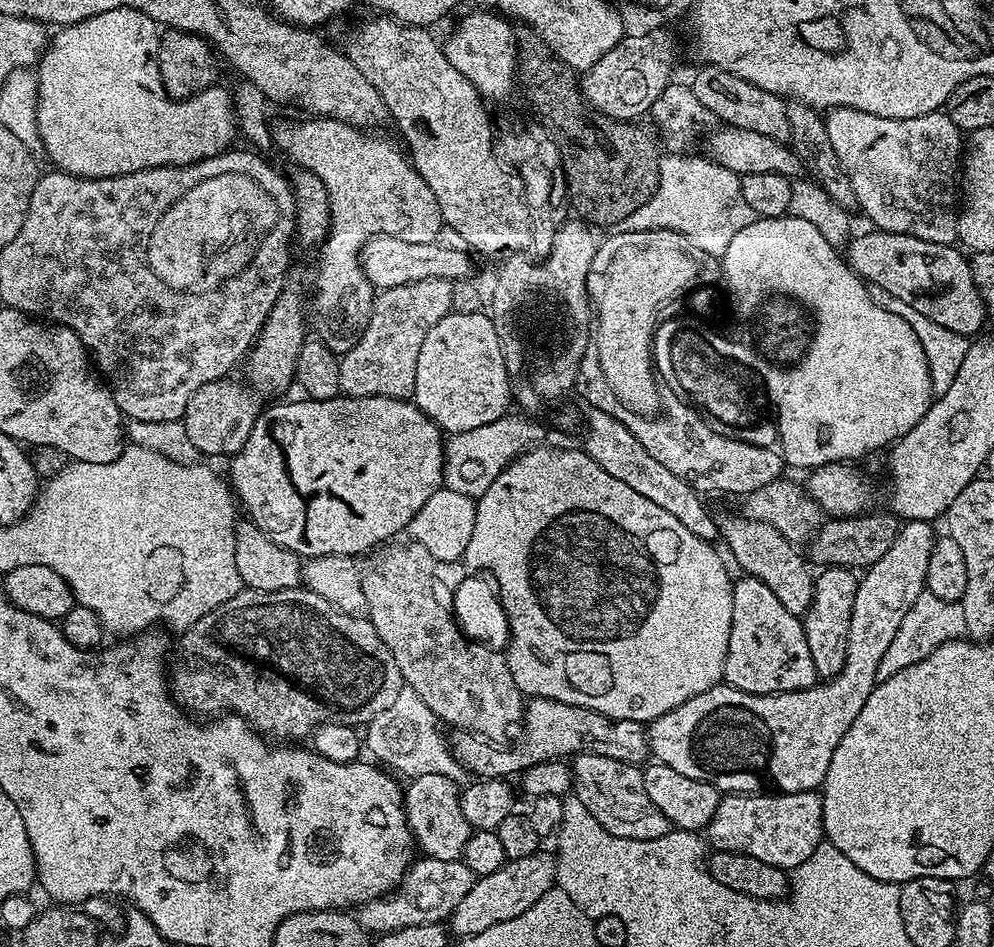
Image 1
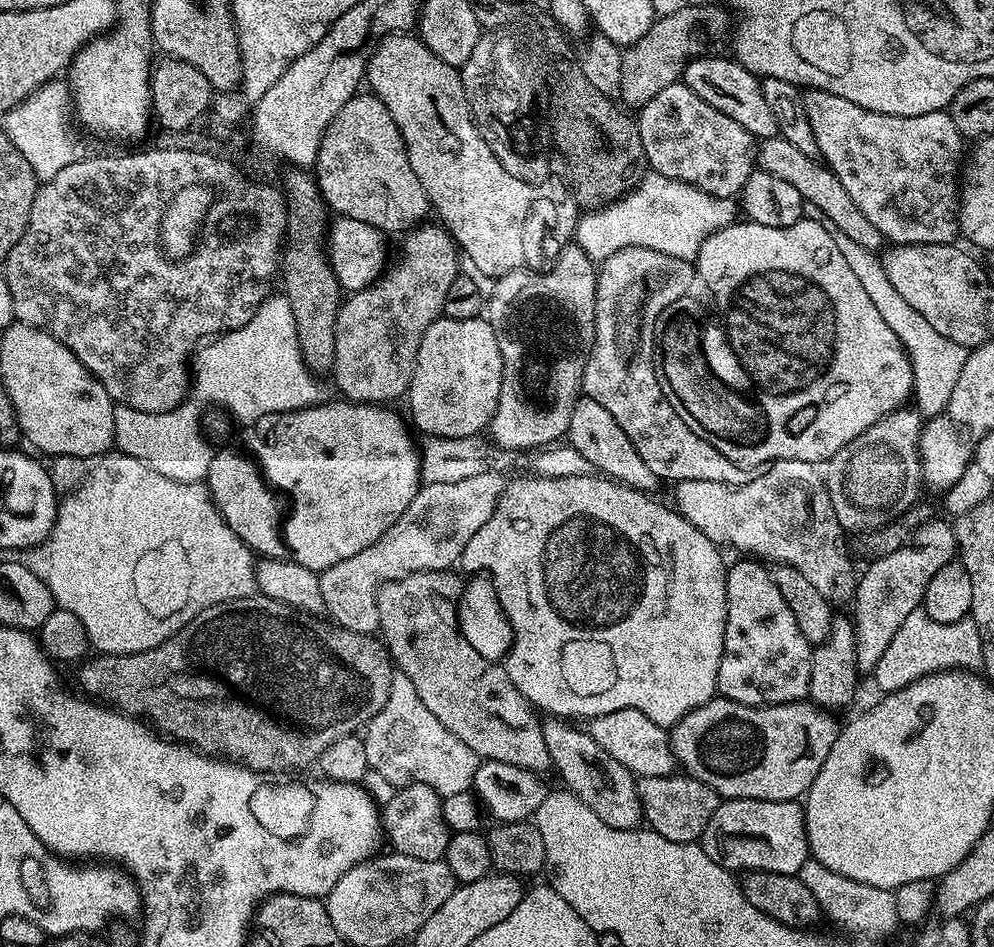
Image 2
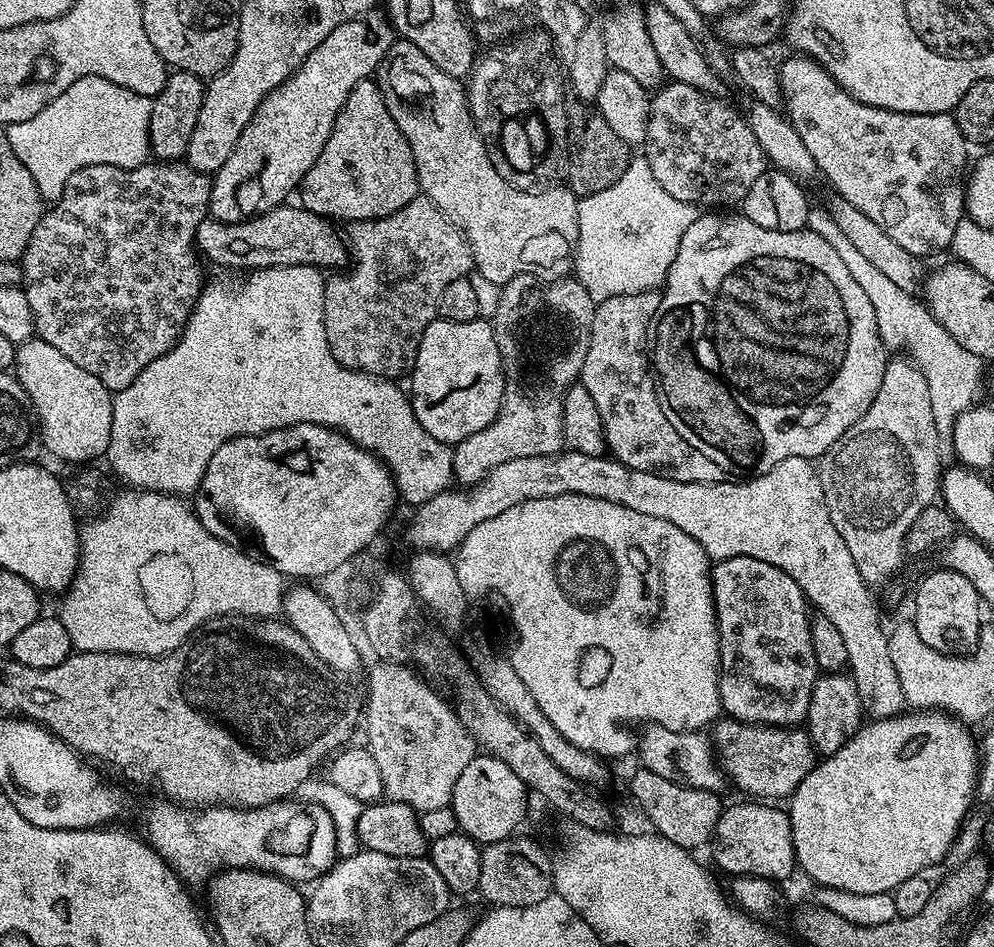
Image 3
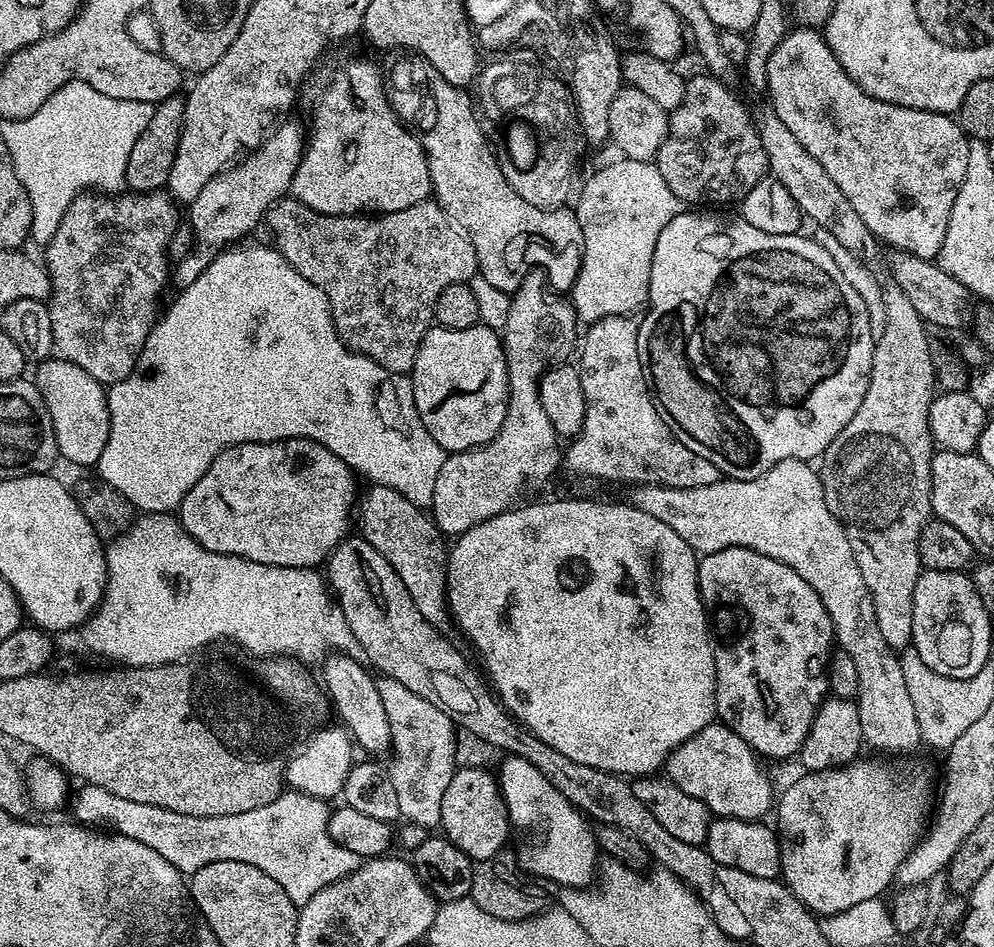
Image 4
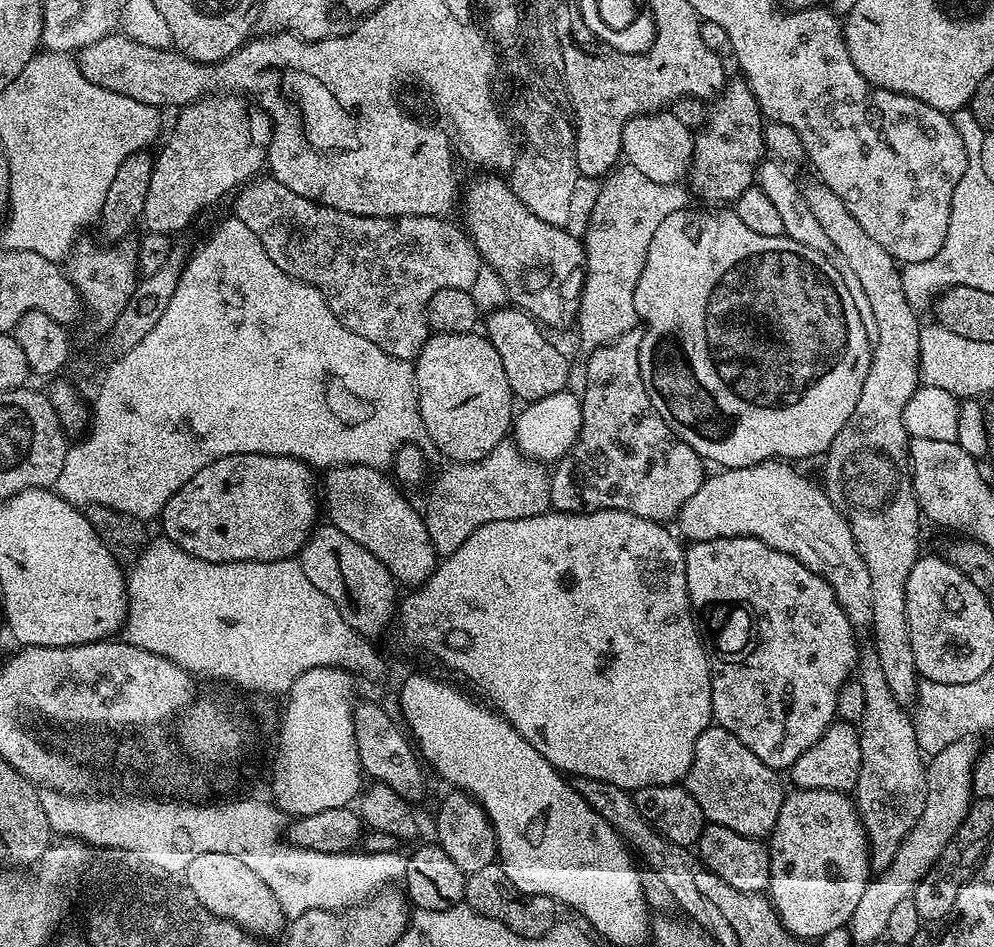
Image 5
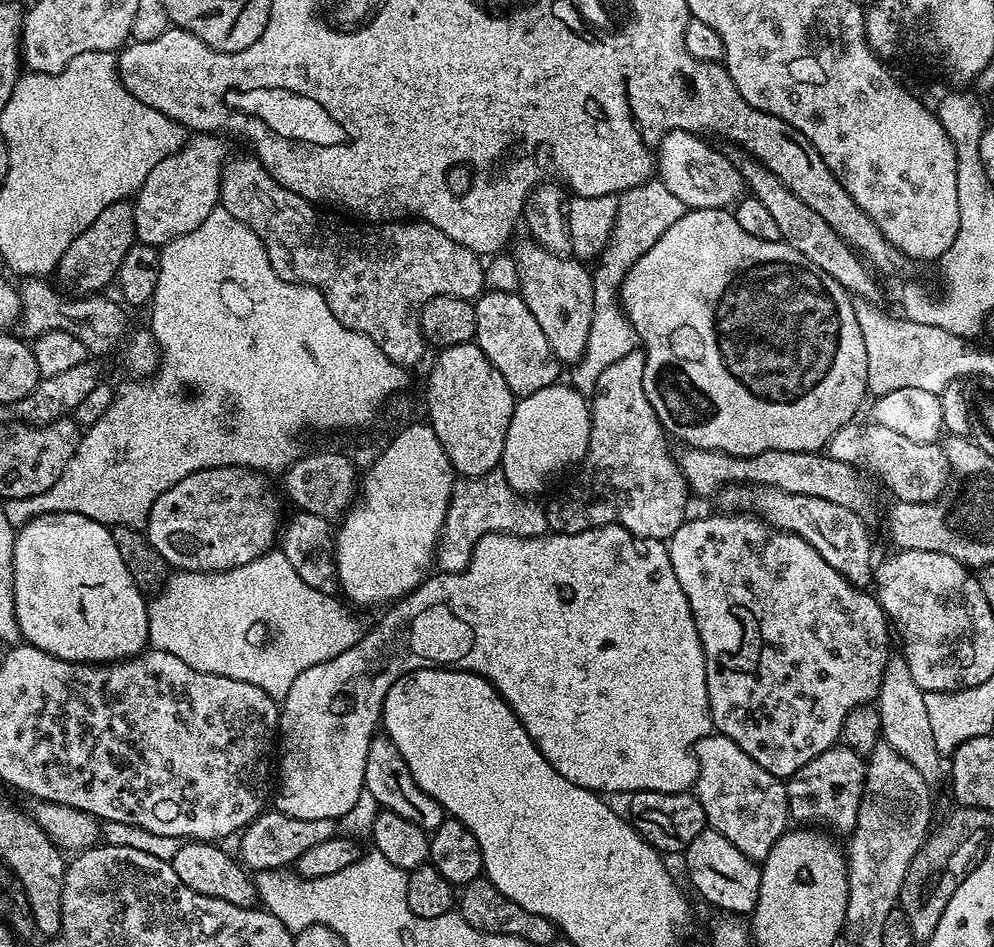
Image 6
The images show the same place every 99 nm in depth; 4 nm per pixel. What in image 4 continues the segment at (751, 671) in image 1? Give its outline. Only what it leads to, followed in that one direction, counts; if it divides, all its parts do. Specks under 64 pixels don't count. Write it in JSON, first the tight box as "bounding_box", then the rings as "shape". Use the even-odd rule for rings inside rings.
{"bounding_box":[696,548,834,760],"shape":[[[727,548],[717,552],[709,552],[699,557],[696,569],[698,570],[698,586],[700,597],[707,608],[711,627],[714,629],[715,639],[718,641],[716,653],[716,716],[719,723],[725,724],[738,738],[742,738],[751,746],[757,757],[769,756],[772,760],[784,760],[787,756],[795,757],[799,753],[802,742],[810,734],[810,726],[814,722],[814,716],[818,714],[820,704],[829,695],[828,690],[828,661],[834,651],[834,629],[832,619],[822,606],[822,598],[814,594],[814,589],[790,566],[782,562],[774,562],[774,558],[766,558],[766,554],[758,554],[758,550],[746,550],[745,548]]]}

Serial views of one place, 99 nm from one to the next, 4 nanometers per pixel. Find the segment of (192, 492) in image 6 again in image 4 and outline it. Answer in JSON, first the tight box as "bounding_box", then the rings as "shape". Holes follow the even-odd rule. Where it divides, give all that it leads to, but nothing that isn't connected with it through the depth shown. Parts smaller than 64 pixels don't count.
{"bounding_box":[178,440,358,568],"shape":[[[275,440],[274,442],[250,442],[249,444],[235,444],[218,454],[214,462],[210,462],[210,470],[194,482],[194,486],[182,498],[178,509],[178,519],[181,526],[186,530],[194,542],[198,542],[206,550],[226,554],[227,556],[240,556],[250,562],[262,562],[263,564],[273,564],[274,566],[286,566],[287,568],[316,568],[327,561],[328,556],[344,541],[349,535],[348,523],[353,523],[354,507],[358,502],[358,492],[356,496],[356,483],[358,477],[342,458],[330,454],[324,446],[313,440]]]}

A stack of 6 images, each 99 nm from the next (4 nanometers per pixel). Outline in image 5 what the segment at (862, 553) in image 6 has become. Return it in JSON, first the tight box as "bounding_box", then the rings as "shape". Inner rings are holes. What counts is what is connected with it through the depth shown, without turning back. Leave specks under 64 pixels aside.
{"bounding_box":[679,458,874,629],"shape":[[[777,458],[745,468],[716,470],[702,482],[698,494],[690,494],[680,508],[679,535],[688,542],[735,536],[758,538],[814,570],[834,590],[846,618],[857,629],[867,629],[874,614],[870,570],[862,562],[854,534],[823,487],[799,476],[792,468],[795,467],[791,463]]]}

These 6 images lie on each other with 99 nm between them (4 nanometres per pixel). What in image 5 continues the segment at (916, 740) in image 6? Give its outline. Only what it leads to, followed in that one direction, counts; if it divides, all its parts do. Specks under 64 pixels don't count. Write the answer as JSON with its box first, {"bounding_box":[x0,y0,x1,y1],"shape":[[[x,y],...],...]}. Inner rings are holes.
{"bounding_box":[803,182,922,706],"shape":[[[813,182],[809,187],[803,189],[807,205],[810,206],[811,213],[818,218],[820,225],[823,227],[827,237],[830,238],[832,247],[836,256],[846,258],[847,264],[854,269],[854,275],[862,282],[862,286],[866,289],[866,298],[870,301],[871,308],[874,309],[874,319],[878,321],[878,334],[874,338],[872,344],[872,361],[870,362],[870,370],[866,374],[866,382],[862,386],[862,394],[858,398],[858,406],[854,410],[854,414],[850,414],[850,418],[846,422],[846,426],[842,426],[842,430],[838,430],[838,434],[834,438],[834,442],[828,447],[824,460],[824,480],[822,479],[822,487],[824,493],[830,498],[830,502],[834,502],[834,506],[846,518],[846,522],[850,526],[850,530],[854,534],[854,542],[858,546],[858,550],[862,554],[862,562],[866,562],[866,570],[870,570],[870,586],[872,587],[872,605],[874,606],[874,614],[872,615],[872,623],[870,625],[870,633],[876,639],[876,648],[874,648],[874,655],[878,658],[878,664],[882,670],[882,674],[886,677],[886,686],[890,686],[890,694],[894,694],[894,698],[902,706],[912,706],[916,702],[916,685],[918,683],[918,673],[916,671],[916,663],[914,662],[914,646],[910,646],[910,626],[906,622],[906,578],[910,578],[910,570],[914,570],[914,562],[919,560],[922,555],[920,549],[920,520],[922,521],[922,513],[918,506],[918,498],[914,494],[914,486],[912,485],[912,473],[908,462],[908,441],[910,439],[906,426],[904,425],[904,411],[906,410],[906,402],[910,402],[910,398],[915,394],[916,389],[921,387],[922,381],[920,377],[920,362],[919,362],[919,336],[922,327],[922,320],[919,320],[917,309],[910,306],[910,302],[906,298],[906,290],[902,288],[902,278],[900,273],[902,271],[901,265],[891,256],[886,254],[886,250],[882,250],[882,246],[878,246],[878,242],[874,242],[874,238],[870,238],[870,234],[866,234],[866,230],[862,230],[862,226],[854,219],[854,214],[850,214],[850,210],[846,210],[846,202],[842,202],[842,198],[838,198],[838,194],[834,194],[825,188],[819,182]]]}

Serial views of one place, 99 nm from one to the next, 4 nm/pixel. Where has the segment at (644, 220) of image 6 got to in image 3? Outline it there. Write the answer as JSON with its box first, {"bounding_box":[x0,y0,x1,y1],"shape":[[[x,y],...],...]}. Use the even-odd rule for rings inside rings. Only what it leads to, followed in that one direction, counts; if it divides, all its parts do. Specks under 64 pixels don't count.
{"bounding_box":[574,159,697,302],"shape":[[[629,159],[622,178],[618,178],[614,186],[606,186],[606,190],[598,190],[578,199],[578,238],[574,249],[575,279],[579,280],[582,286],[586,286],[586,294],[590,294],[590,298],[597,302],[615,295],[632,295],[659,289],[668,278],[668,267],[678,254],[682,236],[686,234],[686,230],[690,230],[697,215],[697,205],[687,204],[671,194],[666,194],[645,159]]]}

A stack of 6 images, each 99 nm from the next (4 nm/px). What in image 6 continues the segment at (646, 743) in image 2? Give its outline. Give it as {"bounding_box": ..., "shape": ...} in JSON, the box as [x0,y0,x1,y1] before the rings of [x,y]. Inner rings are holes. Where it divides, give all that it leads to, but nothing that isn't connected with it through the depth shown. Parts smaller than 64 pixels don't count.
{"bounding_box":[694,734,790,862],"shape":[[[719,734],[703,736],[694,751],[698,762],[698,778],[694,785],[694,795],[702,806],[707,827],[722,834],[722,838],[730,838],[730,842],[734,842],[734,846],[738,846],[738,850],[742,850],[746,858],[763,862],[770,854],[774,842],[778,842],[778,838],[790,824],[788,795],[784,789],[785,781],[762,770],[762,766],[758,766],[758,762],[754,762],[754,758],[746,754],[746,750],[742,750],[730,738]]]}

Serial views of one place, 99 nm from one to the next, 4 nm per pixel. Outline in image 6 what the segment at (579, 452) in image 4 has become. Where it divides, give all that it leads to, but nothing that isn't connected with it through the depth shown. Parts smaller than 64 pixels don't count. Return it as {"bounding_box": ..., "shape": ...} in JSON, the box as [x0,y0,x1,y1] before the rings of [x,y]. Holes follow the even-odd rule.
{"bounding_box":[546,348,690,541],"shape":[[[637,348],[598,374],[598,382],[590,396],[592,436],[584,459],[578,465],[580,473],[565,492],[560,492],[546,504],[548,526],[552,532],[578,534],[587,528],[617,524],[637,540],[667,541],[682,526],[688,512],[690,489],[684,480],[677,457],[668,449],[667,432],[661,425],[642,386],[645,354]]]}

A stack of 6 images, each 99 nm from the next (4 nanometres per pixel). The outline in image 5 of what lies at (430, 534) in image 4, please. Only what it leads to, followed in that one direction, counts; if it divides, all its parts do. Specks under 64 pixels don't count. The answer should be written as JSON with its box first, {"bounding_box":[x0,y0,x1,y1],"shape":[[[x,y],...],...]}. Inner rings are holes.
{"bounding_box":[322,464,438,586],"shape":[[[339,464],[327,469],[324,480],[322,476],[322,512],[328,515],[325,516],[327,523],[342,530],[346,538],[354,538],[358,546],[381,560],[393,580],[401,585],[419,586],[426,583],[436,569],[438,553],[430,542],[421,509],[415,508],[384,475],[381,469],[357,464]]]}

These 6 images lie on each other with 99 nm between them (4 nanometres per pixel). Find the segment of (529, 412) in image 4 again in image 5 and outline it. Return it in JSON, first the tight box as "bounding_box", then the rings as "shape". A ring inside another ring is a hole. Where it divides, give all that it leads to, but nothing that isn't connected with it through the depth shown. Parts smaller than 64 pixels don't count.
{"bounding_box":[422,443,552,557],"shape":[[[515,443],[494,446],[494,450],[481,460],[469,464],[452,462],[447,467],[433,482],[428,492],[428,505],[422,508],[430,542],[441,557],[454,554],[454,550],[458,550],[478,526],[486,526],[486,522],[534,518],[552,508],[549,469],[522,455]]]}

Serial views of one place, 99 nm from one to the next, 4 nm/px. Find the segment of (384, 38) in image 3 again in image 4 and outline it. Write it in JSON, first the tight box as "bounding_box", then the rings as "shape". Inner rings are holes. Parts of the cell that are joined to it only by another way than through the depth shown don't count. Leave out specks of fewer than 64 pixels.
{"bounding_box":[170,120,305,289],"shape":[[[292,120],[285,124],[277,123],[264,137],[260,147],[251,149],[243,159],[225,168],[219,176],[206,182],[202,190],[198,190],[198,198],[187,205],[186,224],[192,233],[192,251],[175,261],[170,272],[171,283],[176,283],[177,289],[190,286],[190,282],[194,282],[198,274],[208,269],[208,263],[225,246],[243,241],[247,232],[255,230],[256,223],[259,220],[261,223],[268,209],[291,189],[292,179],[305,147],[305,129],[300,129]]]}

